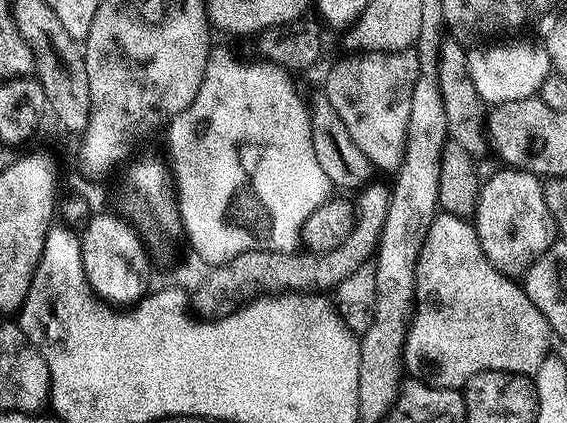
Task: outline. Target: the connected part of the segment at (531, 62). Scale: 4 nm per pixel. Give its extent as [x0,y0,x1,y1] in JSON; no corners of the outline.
[467,42,551,105]

